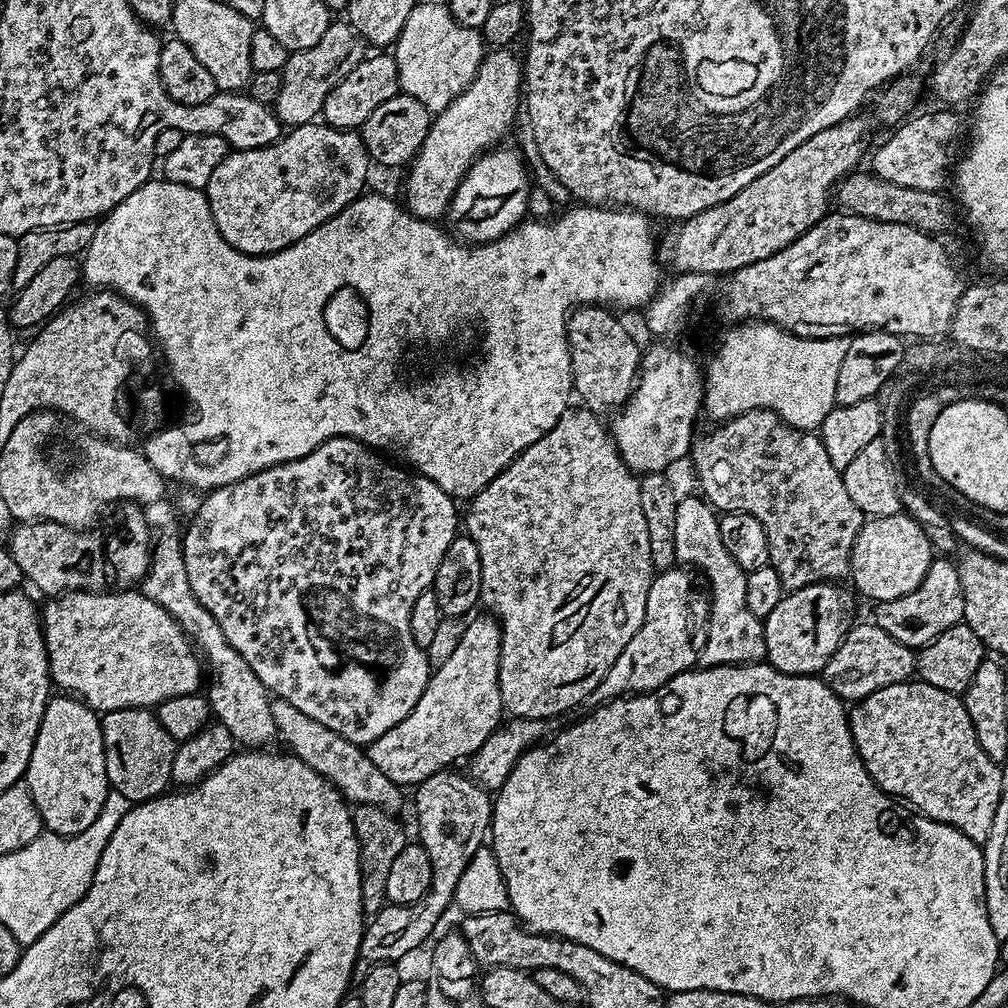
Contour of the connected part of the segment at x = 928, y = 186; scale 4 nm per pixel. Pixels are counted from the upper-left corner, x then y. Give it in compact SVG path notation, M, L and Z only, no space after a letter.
M944 111L948 112L924 112L921 116L905 119L893 131L897 132L873 154L871 171L886 182L910 186L910 190L941 191L947 180L949 183L950 173L962 148L960 120L952 113L955 111Z

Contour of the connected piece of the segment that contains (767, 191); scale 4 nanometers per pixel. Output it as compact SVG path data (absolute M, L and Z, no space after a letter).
M853 114L847 120L838 122L826 130L818 130L814 138L806 138L802 146L790 150L778 166L770 166L766 174L754 178L750 186L738 190L734 198L722 202L718 206L710 206L710 210L702 210L702 214L694 214L689 220L683 221L680 228L668 241L663 241L662 248L668 251L668 264L677 273L698 272L705 278L716 276L719 272L731 274L742 266L750 266L750 262L762 262L762 258L770 258L770 254L778 254L790 242L802 238L810 226L814 226L830 211L830 201L834 189L850 172L861 167L860 159L864 156L864 139L868 136L868 124L863 115Z

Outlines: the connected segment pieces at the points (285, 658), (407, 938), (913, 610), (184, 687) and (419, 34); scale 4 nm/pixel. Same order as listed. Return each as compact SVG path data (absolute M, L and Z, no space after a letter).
M345 436L330 438L302 458L275 464L233 484L211 489L205 495L208 497L201 502L200 509L193 514L192 525L189 528L187 525L182 532L190 590L194 590L198 602L202 602L202 606L214 614L214 622L222 626L222 634L226 634L230 646L234 646L234 650L246 658L246 666L258 674L275 699L290 702L290 706L298 706L302 714L310 714L310 718L322 722L322 726L330 726L334 734L342 734L342 738L361 746L372 744L382 738L390 726L398 726L398 722L405 720L426 690L430 667L425 649L420 648L418 642L414 642L414 634L410 634L410 610L414 610L418 594L431 589L438 562L442 562L446 546L450 546L450 542L458 535L457 501L430 478L404 466L395 468L383 459L387 460L361 440L351 440Z
M460 770L435 772L430 774L430 778L426 778L420 784L415 785L416 828L420 831L418 843L426 850L426 854L430 854L430 870L432 871L430 886L432 889L413 904L385 903L384 907L367 921L364 937L360 943L360 958L356 961L357 973L363 974L374 967L375 964L400 962L400 959L407 952L414 951L435 930L436 923L444 916L444 911L448 907L450 909L453 907L458 878L462 878L468 861L474 858L474 854L482 847L489 835L492 827L492 806L494 803L489 789L482 787L481 784L472 779L471 775L464 773L463 776L462 773L456 771Z
M933 559L924 581L910 594L893 600L881 600L875 605L874 622L890 638L902 642L908 648L919 650L930 643L942 630L961 623L964 618L964 595L962 582L953 561Z
M81 590L79 592L65 592L55 598L47 601L48 605L42 608L42 627L44 630L44 641L46 642L46 650L48 651L48 674L53 685L56 684L61 693L71 694L84 701L89 708L97 713L103 714L113 712L114 710L122 710L123 708L147 708L161 704L164 700L170 698L178 698L182 694L190 694L197 691L201 686L200 672L202 676L202 660L198 655L193 643L184 635L184 631L180 628L180 623L166 610L162 610L162 606L158 606L158 602L154 602L150 597L145 596L140 590Z
M417 2L414 10L410 10L410 18L406 18L406 26L402 26L402 34L396 39L394 55L401 93L410 98L418 98L418 102L422 102L428 112L437 114L446 110L470 86L486 55L486 45L483 35L477 29L458 26L458 22L454 22L447 3Z

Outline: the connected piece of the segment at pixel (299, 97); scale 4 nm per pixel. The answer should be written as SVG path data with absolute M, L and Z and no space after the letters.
M347 22L329 23L326 34L322 34L322 38L314 42L314 46L291 53L282 71L281 92L274 103L275 115L281 125L313 123L324 111L326 94L330 94L330 90L334 90L334 86L338 86L338 82L342 82L342 78L350 74L350 70L354 70L354 66L358 66L365 55L364 41Z

